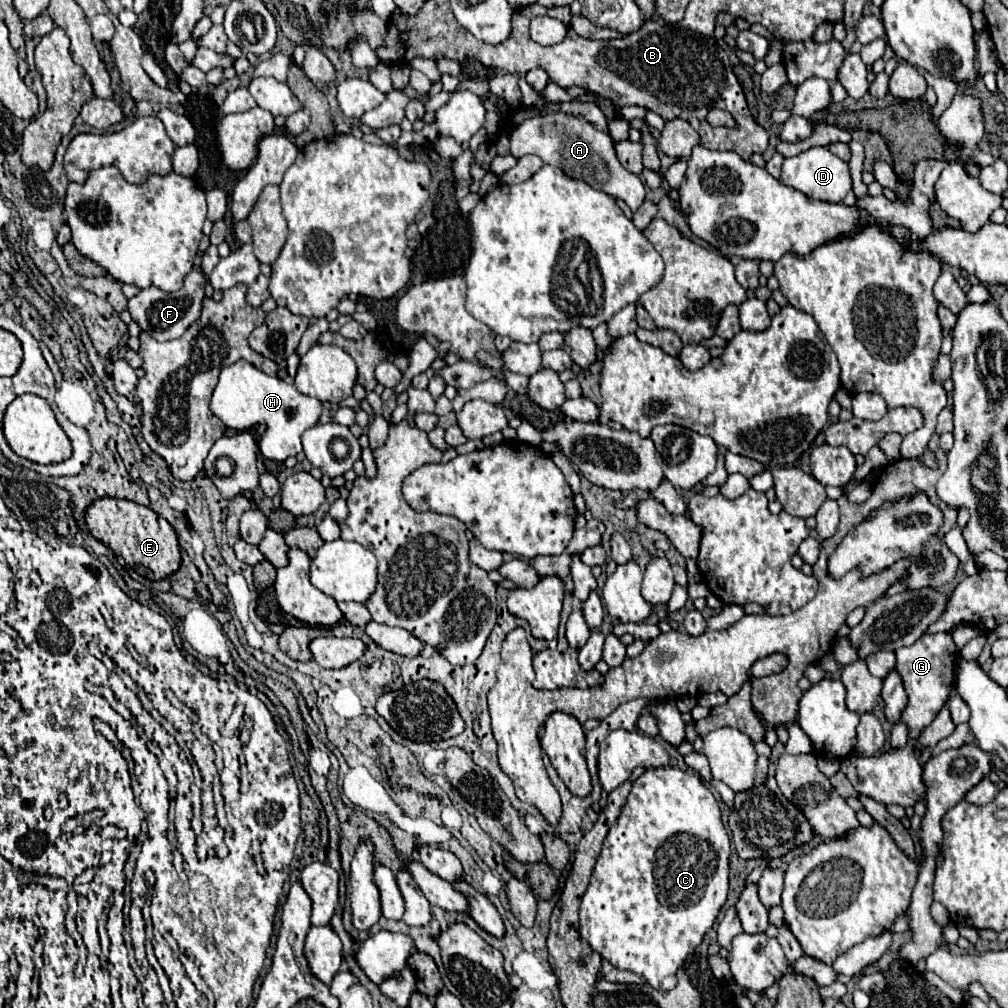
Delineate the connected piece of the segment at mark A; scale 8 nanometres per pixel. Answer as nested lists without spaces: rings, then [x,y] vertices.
[[[550,113],[542,117],[526,119],[512,135],[510,135],[510,151],[516,159],[524,155],[538,155],[544,163],[560,167],[568,177],[588,183],[592,189],[604,191],[616,199],[622,199],[630,211],[634,213],[644,203],[644,183],[630,171],[626,171],[614,151],[614,141],[610,135],[596,131],[584,119],[566,115],[566,113]]]

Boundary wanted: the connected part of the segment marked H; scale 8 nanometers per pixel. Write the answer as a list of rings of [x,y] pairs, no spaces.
[[[240,359],[220,371],[210,409],[226,427],[236,431],[248,431],[258,423],[266,423],[268,429],[258,439],[262,455],[270,461],[286,461],[288,457],[296,457],[302,451],[300,437],[308,427],[318,423],[322,403],[316,397],[302,395],[294,385],[282,381],[280,377],[270,377],[252,363]]]

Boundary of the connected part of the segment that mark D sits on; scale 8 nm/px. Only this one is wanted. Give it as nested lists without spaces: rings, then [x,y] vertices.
[[[810,147],[808,151],[802,151],[796,157],[784,159],[780,181],[786,187],[792,187],[792,189],[804,193],[810,199],[820,199],[820,201],[828,201],[828,203],[842,203],[846,193],[852,189],[848,163],[838,159],[826,147]]]

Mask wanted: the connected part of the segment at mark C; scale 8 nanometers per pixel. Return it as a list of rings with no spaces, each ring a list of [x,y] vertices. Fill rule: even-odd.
[[[676,767],[648,769],[642,777],[638,777],[634,781],[632,791],[628,795],[628,801],[622,809],[622,815],[616,819],[616,823],[608,831],[608,837],[606,837],[602,853],[596,861],[588,891],[582,897],[582,905],[580,905],[580,935],[582,935],[582,939],[586,939],[590,943],[590,947],[596,953],[600,953],[604,959],[608,959],[614,967],[642,975],[646,979],[646,983],[650,983],[654,989],[658,989],[658,991],[674,989],[676,981],[678,981],[676,971],[686,961],[686,957],[692,955],[694,949],[702,943],[702,937],[714,925],[714,921],[720,913],[720,907],[726,903],[726,895],[728,895],[728,857],[730,857],[730,839],[728,839],[728,833],[726,833],[722,817],[720,817],[718,801],[714,799],[710,789],[700,781],[700,777],[692,771],[682,771],[682,769],[676,769]]]

